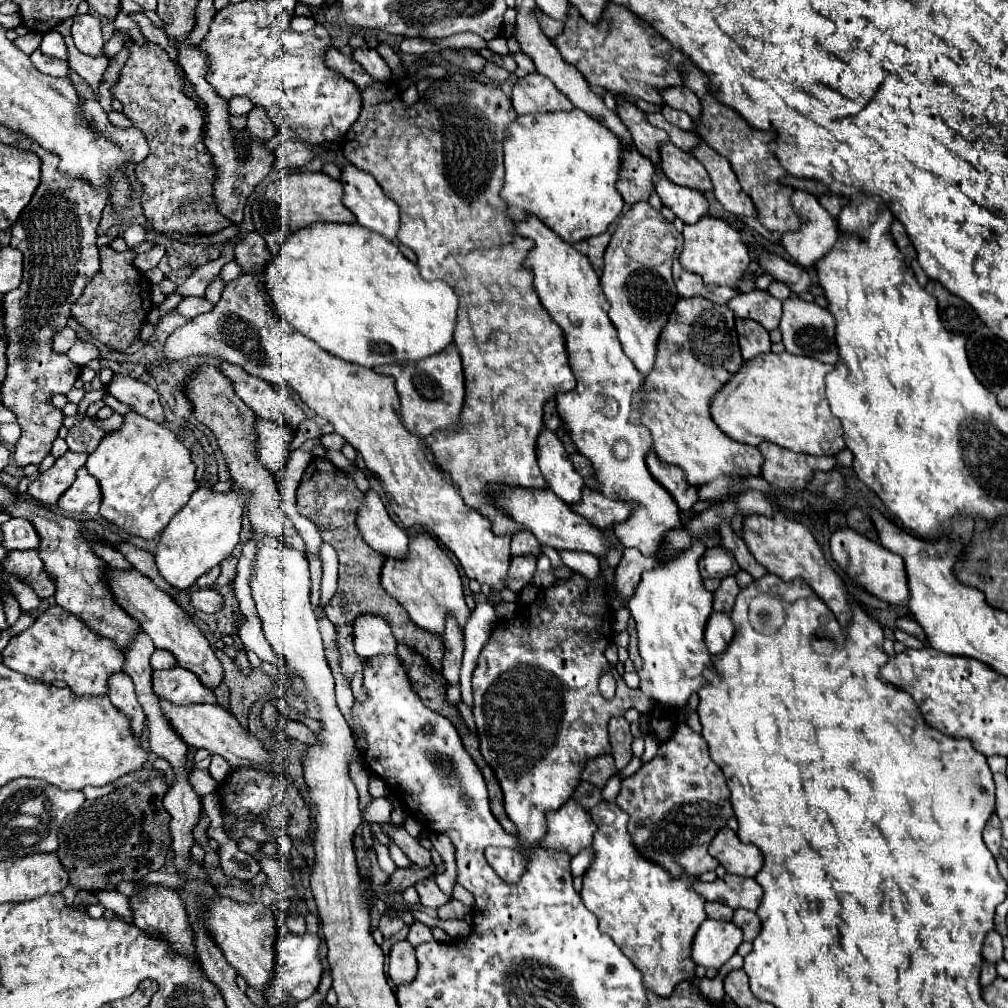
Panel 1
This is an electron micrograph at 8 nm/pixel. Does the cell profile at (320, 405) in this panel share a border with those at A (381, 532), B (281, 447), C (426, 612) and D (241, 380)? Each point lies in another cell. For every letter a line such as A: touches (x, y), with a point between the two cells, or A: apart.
A: touches (404, 528)
B: apart
C: touches (444, 548)
D: touches (243, 369)

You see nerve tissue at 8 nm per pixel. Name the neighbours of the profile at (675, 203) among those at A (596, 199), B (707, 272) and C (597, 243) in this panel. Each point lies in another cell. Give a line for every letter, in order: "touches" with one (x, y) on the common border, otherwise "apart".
A: apart
B: touches (698, 219)
C: apart

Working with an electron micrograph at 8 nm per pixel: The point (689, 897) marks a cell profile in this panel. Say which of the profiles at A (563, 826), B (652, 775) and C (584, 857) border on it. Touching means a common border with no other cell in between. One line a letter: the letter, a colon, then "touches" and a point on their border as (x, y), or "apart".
A: touches (595, 825)
B: touches (642, 853)
C: touches (592, 860)

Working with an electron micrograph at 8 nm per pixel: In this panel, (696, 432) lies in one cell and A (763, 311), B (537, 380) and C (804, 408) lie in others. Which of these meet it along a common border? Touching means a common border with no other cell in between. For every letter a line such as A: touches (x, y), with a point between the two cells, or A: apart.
A: touches (730, 310)
B: apart
C: touches (715, 421)

